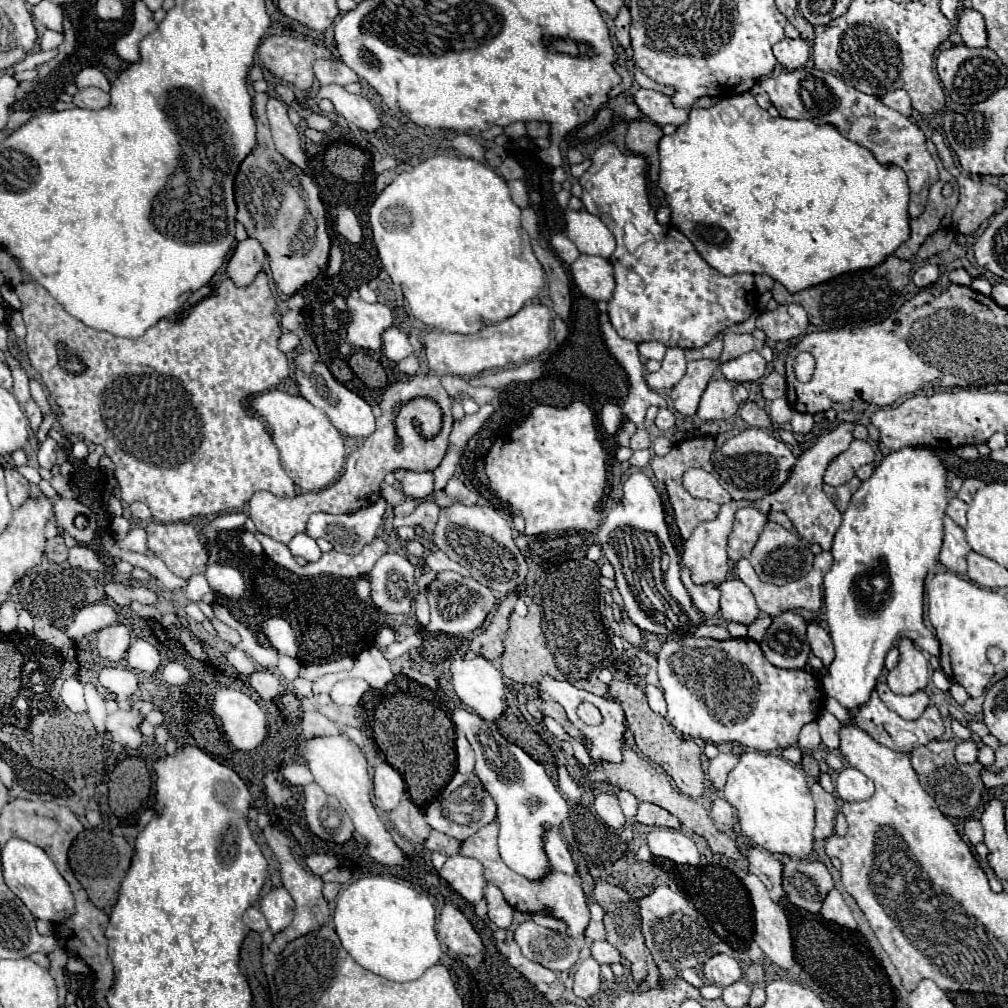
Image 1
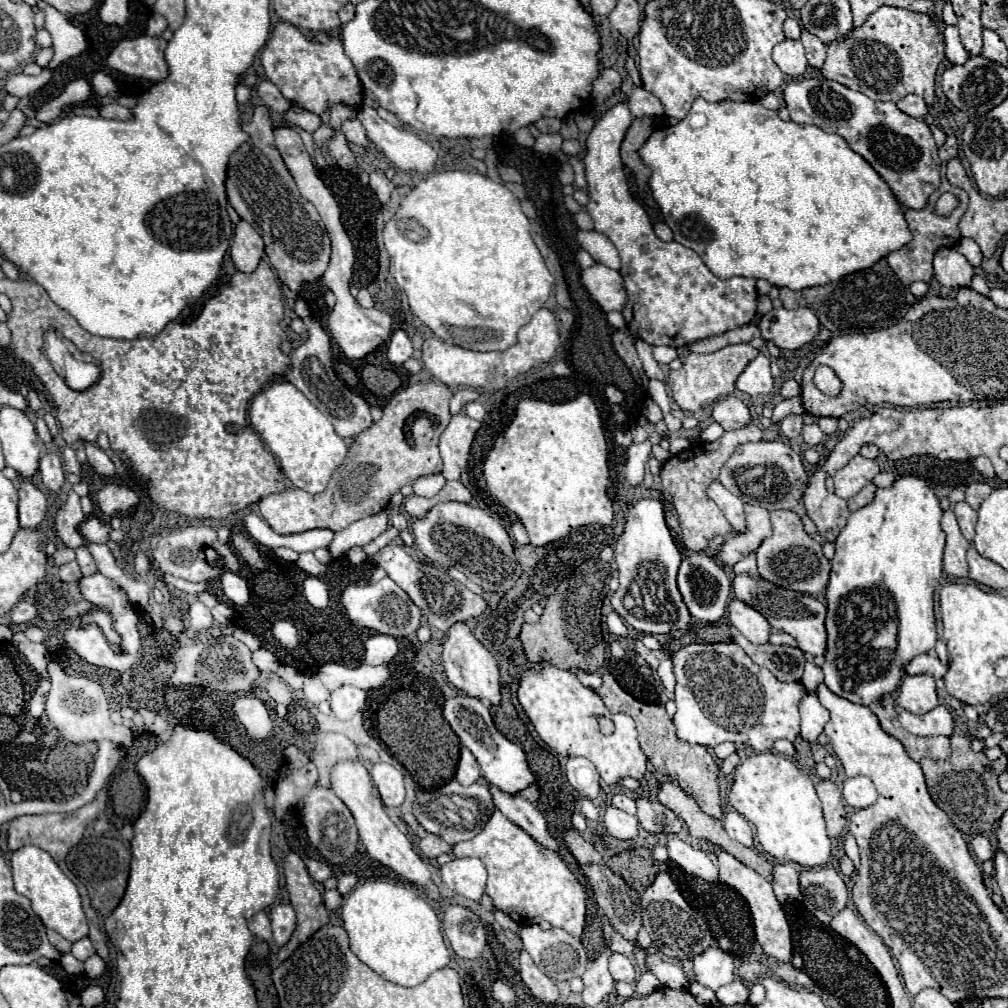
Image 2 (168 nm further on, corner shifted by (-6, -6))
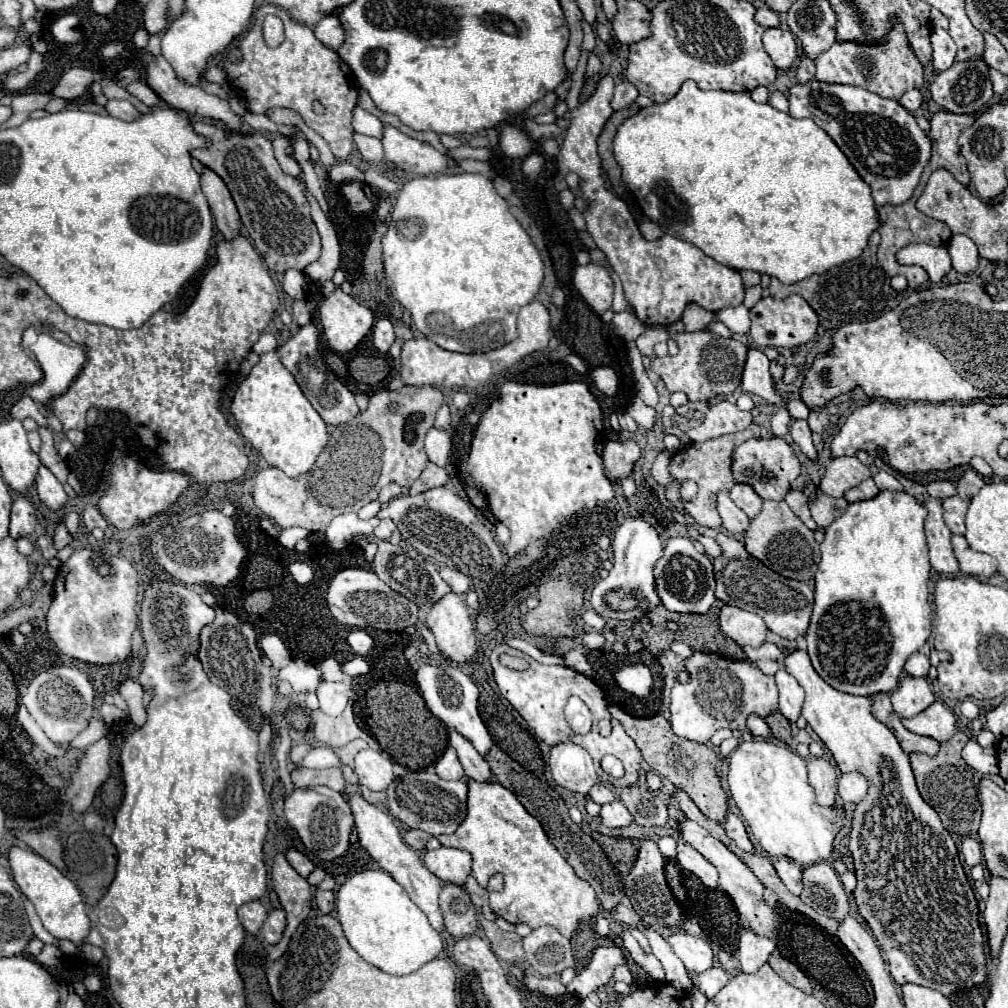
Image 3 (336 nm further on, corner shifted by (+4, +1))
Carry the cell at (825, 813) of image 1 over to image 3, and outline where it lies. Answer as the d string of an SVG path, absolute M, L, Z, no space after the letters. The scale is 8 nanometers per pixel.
M812 757L808 761L808 779L816 791L816 801L820 805L836 805L836 781L838 771L824 757Z

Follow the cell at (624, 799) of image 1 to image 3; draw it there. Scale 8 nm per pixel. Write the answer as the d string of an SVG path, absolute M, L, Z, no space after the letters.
M596 783L596 785L592 785L592 789L588 793L588 799L592 799L594 803L600 803L600 805L612 803L614 801L614 791L604 783Z

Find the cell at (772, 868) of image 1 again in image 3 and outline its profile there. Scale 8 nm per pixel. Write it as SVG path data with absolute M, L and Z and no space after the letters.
M782 857L782 859L774 861L774 869L778 871L778 877L782 879L782 883L788 887L788 891L792 895L802 893L802 867L798 867L794 861Z

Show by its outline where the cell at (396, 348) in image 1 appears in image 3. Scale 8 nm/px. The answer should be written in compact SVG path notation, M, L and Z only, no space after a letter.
M380 319L374 325L374 329L372 329L372 341L374 341L374 347L380 353L388 353L390 345L394 343L394 329L392 329L392 323L388 319Z

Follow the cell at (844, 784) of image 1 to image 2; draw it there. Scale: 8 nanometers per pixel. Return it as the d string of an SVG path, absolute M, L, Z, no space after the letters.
M866 776L848 778L848 780L844 782L842 794L844 794L844 800L846 800L852 808L856 808L856 810L866 808L866 806L872 806L872 804L876 802L876 798L878 798L878 792L876 792L872 780L866 778Z

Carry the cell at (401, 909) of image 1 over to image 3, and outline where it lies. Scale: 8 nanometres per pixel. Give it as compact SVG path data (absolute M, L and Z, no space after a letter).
M382 869L376 871L360 871L354 877L350 877L338 891L336 895L336 913L342 923L344 935L348 937L350 945L358 951L362 959L368 963L376 965L378 969L390 973L390 975L408 975L422 967L424 963L432 961L440 951L442 951L442 937L440 933L430 925L428 917L424 915L422 909L418 909L408 893Z

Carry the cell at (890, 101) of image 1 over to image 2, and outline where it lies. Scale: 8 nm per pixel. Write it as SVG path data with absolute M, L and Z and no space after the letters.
M916 94L904 96L904 98L898 102L898 108L900 108L904 114L912 116L912 118L924 118L924 114L928 114L926 102L924 102L920 96L916 96Z

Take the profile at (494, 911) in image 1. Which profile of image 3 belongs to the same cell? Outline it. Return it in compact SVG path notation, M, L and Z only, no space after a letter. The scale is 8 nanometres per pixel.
M528 975L524 983L528 989L544 993L546 997L558 997L558 995L566 993L566 987L554 977L532 977L532 975Z

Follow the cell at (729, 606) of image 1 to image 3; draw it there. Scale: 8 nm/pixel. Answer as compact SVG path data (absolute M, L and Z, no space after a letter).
M724 605L720 611L720 627L726 633L726 637L736 641L740 647L762 645L766 641L766 631L768 631L762 617L730 605Z

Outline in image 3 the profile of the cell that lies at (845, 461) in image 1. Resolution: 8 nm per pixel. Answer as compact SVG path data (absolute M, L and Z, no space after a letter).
M834 457L826 467L826 473L820 481L820 489L830 497L844 497L848 489L860 485L870 477L870 469L862 465L858 457Z

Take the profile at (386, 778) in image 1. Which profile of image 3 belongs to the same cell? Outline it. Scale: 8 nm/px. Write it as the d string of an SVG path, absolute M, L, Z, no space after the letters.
M364 749L354 759L358 781L370 791L384 791L390 785L390 781L394 779L392 765L394 763L388 753L374 749Z

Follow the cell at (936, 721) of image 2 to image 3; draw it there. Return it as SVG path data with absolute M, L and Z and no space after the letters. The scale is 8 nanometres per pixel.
M934 701L926 711L922 711L920 715L916 715L912 719L902 719L902 723L908 731L912 731L916 735L932 737L938 743L948 741L958 731L954 713L942 701Z

